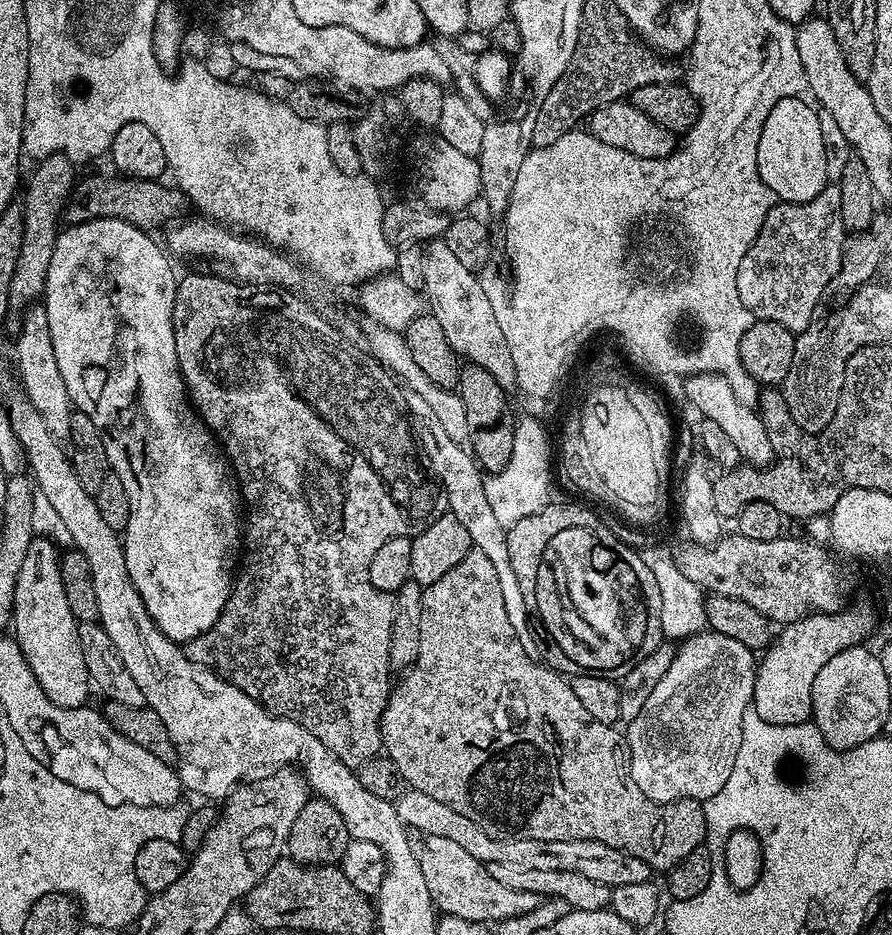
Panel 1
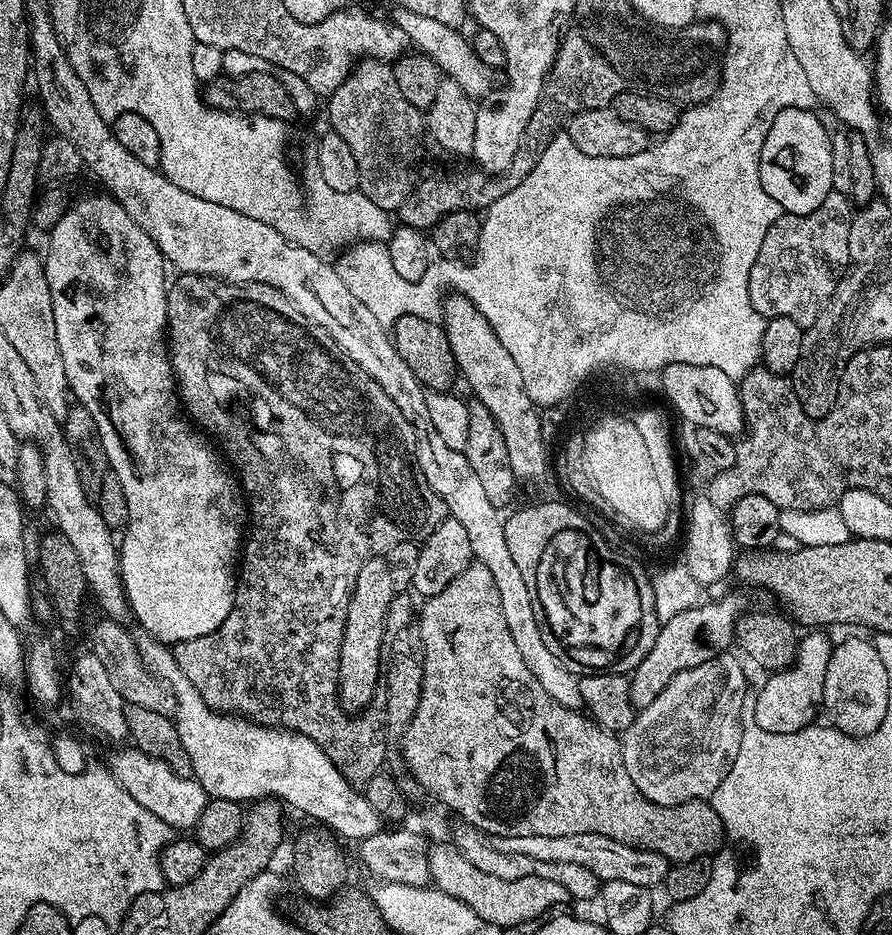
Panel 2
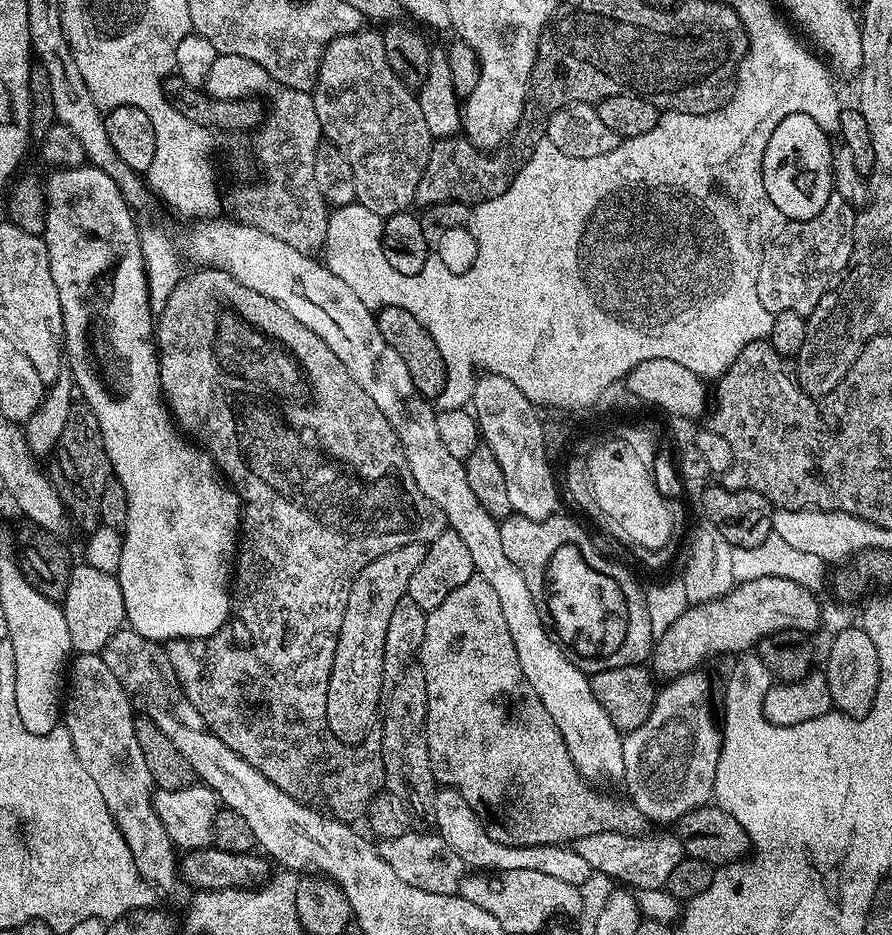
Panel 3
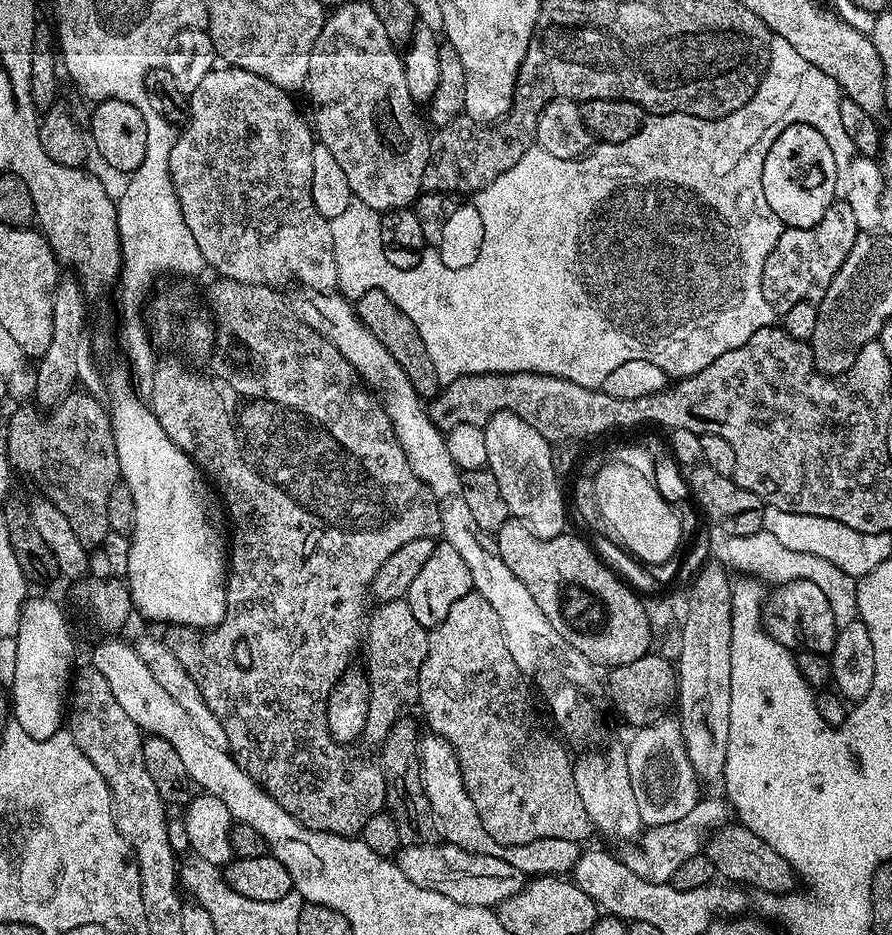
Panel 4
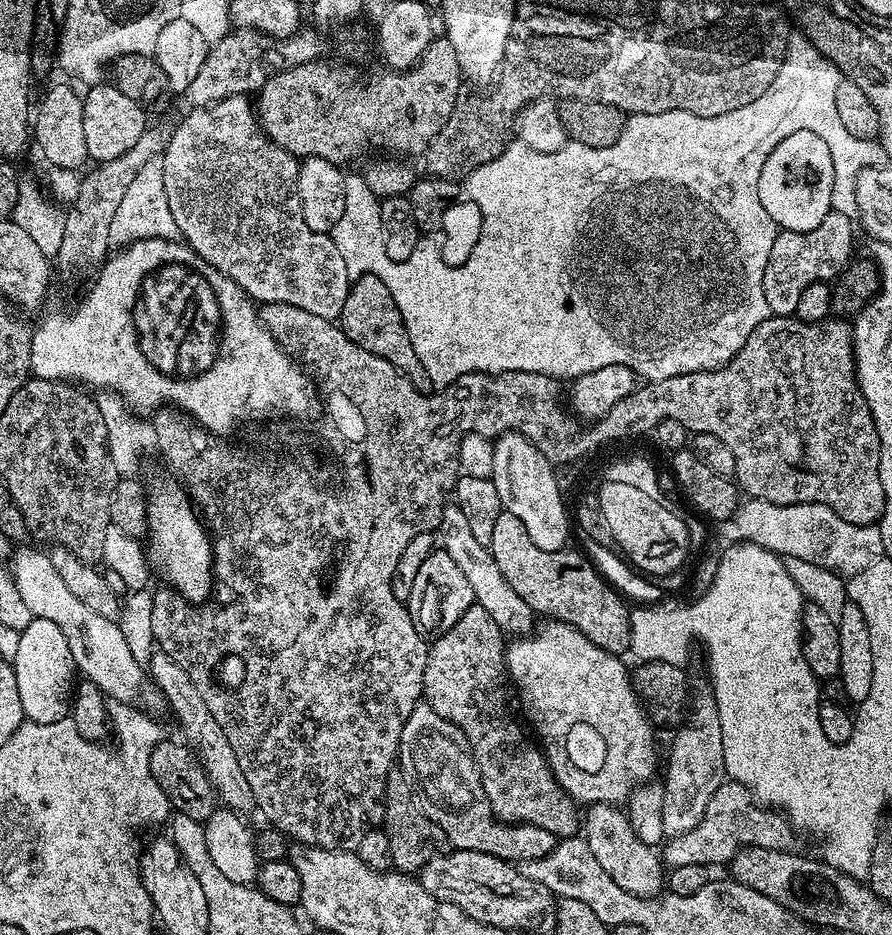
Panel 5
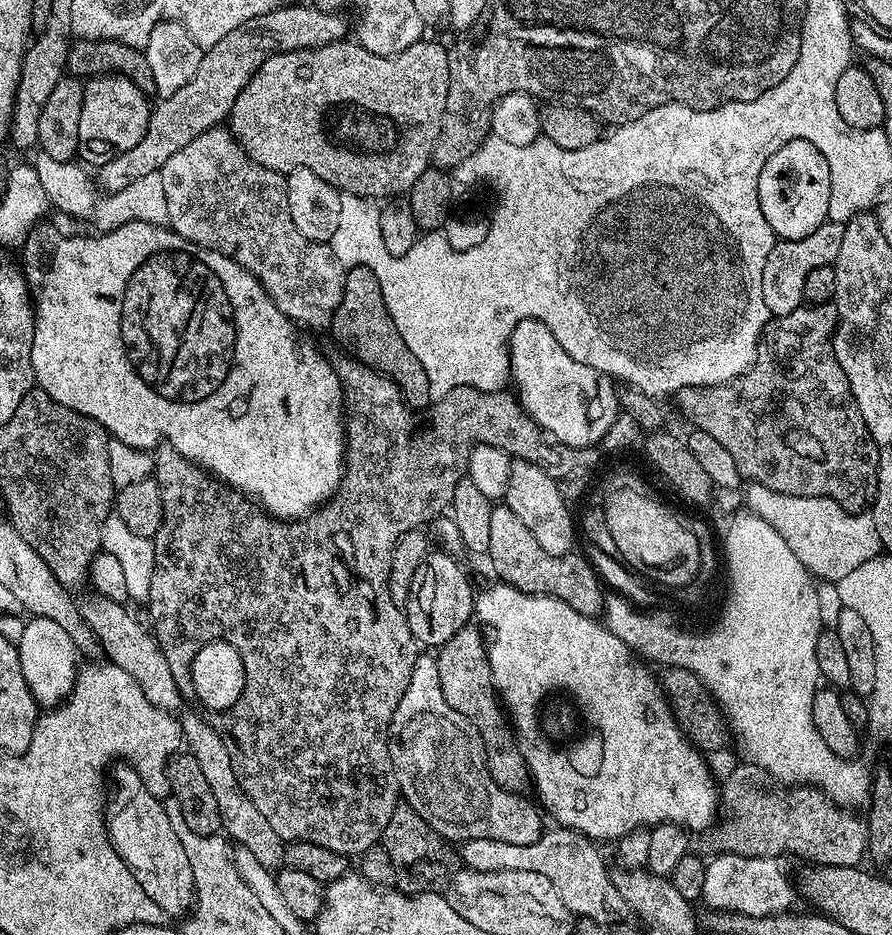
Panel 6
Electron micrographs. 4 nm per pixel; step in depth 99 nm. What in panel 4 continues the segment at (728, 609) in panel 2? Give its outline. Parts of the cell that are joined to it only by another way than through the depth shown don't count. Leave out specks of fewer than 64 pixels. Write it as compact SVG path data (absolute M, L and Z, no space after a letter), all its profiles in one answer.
M806 580L792 581L771 589L762 609L762 627L782 646L825 654L834 650L838 631L829 599L822 594L821 588Z

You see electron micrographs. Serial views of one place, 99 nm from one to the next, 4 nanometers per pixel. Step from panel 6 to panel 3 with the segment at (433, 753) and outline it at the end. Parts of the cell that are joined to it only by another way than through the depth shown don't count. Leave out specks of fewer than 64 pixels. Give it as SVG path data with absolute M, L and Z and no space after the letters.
M441 787L440 793L435 793L430 809L436 815L435 831L462 858L462 862L469 869L483 870L488 874L499 874L510 870L535 870L541 874L553 876L561 882L570 882L570 886L580 888L588 879L594 876L590 862L582 859L575 847L562 844L527 844L526 846L506 846L502 842L494 842L490 834L486 834L484 821L477 818L474 810L470 810L470 802L458 794L456 788Z

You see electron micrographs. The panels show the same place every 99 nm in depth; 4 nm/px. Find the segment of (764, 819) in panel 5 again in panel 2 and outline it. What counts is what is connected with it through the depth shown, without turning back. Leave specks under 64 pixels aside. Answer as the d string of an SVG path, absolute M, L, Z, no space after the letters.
M597 832L590 834L561 834L558 838L546 838L542 834L534 834L526 838L517 836L491 837L492 848L502 850L502 854L526 854L526 858L538 858L538 862L574 862L578 866L586 866L599 880L621 880L635 882L649 890L663 885L670 862L657 852L642 850L634 846L626 846L622 842L614 842L614 838L606 838Z

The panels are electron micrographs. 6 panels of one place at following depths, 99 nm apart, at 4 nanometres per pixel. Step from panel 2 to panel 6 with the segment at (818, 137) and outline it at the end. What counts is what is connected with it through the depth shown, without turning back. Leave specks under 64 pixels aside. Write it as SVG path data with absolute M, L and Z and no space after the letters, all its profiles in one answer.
M808 141L783 144L766 162L758 178L758 202L770 230L781 240L806 238L828 220L830 206L830 166L823 154Z

